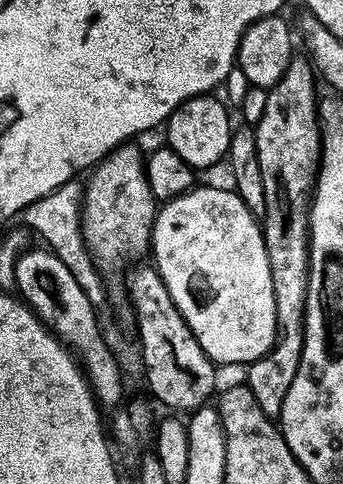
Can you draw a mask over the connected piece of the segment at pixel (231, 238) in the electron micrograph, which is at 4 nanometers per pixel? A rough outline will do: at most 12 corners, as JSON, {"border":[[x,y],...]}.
{"border":[[231,187],[163,201],[150,260],[213,364],[276,341],[261,221]]}

